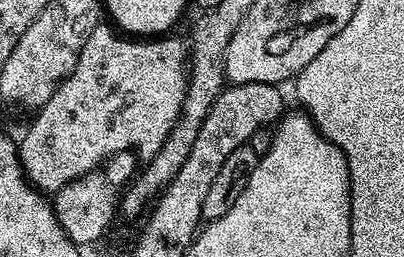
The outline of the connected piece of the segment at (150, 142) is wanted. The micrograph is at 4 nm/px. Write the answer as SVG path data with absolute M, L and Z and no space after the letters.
M97 25L91 36L87 36L87 44L83 44L75 68L59 84L51 100L34 113L37 115L33 123L19 138L19 157L25 177L42 192L62 190L76 178L94 173L106 160L126 152L132 152L141 160L151 159L177 126L189 87L188 45L182 39L181 43L177 38L169 38L173 36L134 40L122 36L112 25L105 25Z

